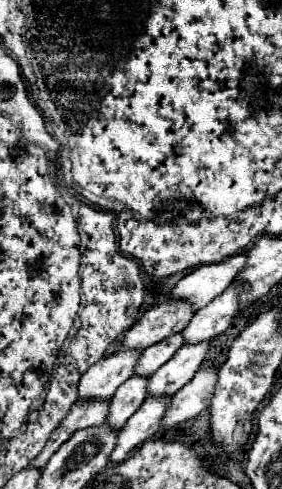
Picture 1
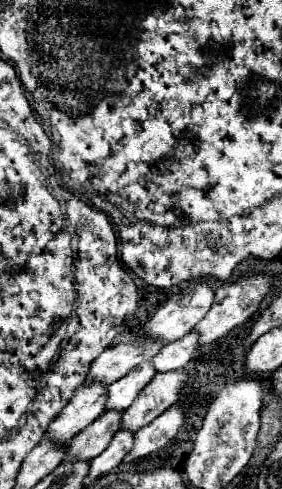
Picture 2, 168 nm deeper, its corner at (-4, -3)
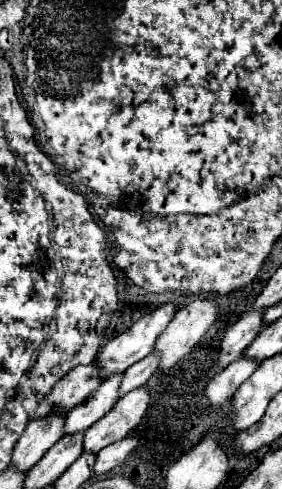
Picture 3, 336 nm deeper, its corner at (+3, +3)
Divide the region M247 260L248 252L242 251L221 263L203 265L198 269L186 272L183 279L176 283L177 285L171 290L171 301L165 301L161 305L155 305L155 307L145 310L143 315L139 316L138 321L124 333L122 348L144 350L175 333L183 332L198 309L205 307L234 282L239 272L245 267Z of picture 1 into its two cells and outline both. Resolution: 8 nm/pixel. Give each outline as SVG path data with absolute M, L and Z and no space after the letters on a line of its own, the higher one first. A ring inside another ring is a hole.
M242 251L221 263L190 270L176 283L170 296L173 300L190 301L196 309L202 309L234 282L247 260L248 252Z
M165 301L144 311L122 336L122 348L144 350L175 333L183 332L198 309L190 301Z

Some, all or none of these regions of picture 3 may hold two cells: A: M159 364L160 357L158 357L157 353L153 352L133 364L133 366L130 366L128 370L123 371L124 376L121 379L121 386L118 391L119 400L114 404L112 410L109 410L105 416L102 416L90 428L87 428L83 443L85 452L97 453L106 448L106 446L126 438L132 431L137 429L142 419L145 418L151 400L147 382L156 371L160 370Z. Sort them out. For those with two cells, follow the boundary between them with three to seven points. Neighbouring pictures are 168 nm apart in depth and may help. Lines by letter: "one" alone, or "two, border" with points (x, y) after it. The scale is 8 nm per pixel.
A: two, border (146, 385), (139, 385), (119, 397)

